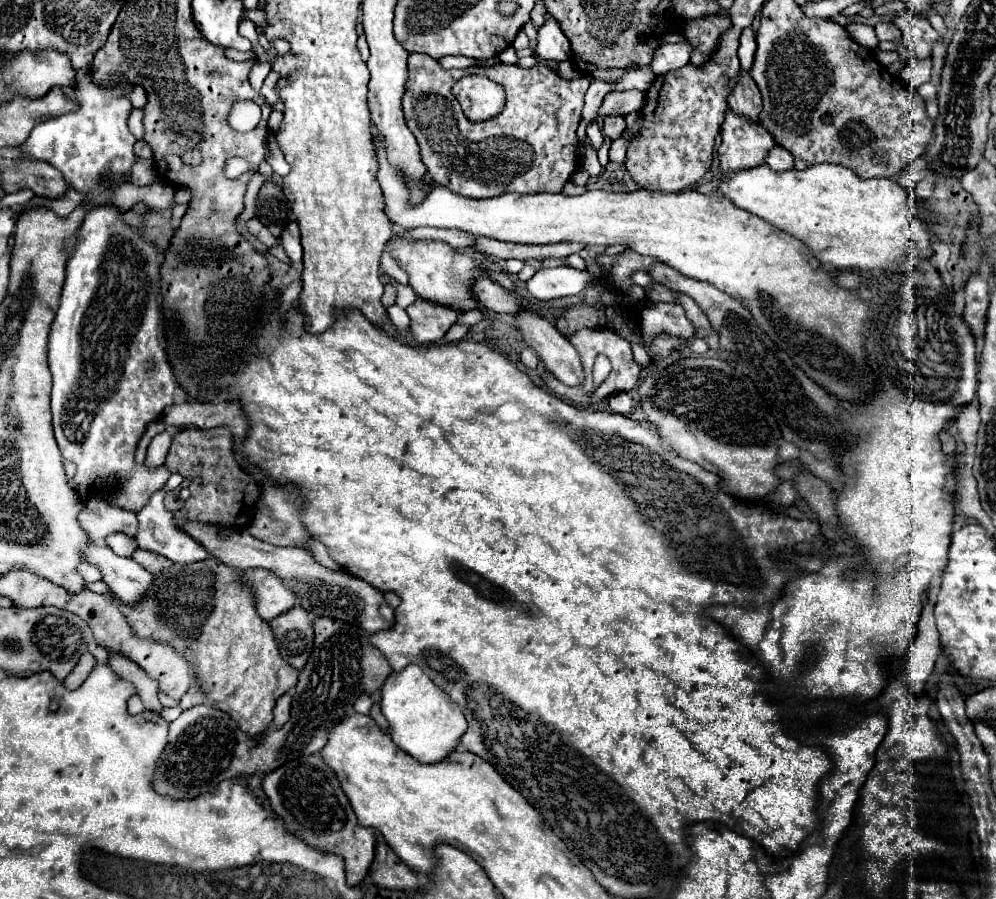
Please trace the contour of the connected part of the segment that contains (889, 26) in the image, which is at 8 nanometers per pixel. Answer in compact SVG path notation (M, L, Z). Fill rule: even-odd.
M881 22L874 27L880 41L894 41L900 43L901 32L892 22Z

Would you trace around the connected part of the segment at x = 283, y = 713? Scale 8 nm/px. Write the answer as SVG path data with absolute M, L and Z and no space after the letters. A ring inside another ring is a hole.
M292 691L284 693L274 707L274 727L284 725L284 721L288 721L288 713L290 713L290 701L292 701Z

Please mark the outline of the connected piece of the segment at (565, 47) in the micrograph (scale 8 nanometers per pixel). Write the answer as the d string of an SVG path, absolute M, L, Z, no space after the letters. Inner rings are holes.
M546 17L546 23L538 29L538 59L542 63L548 61L564 61L570 59L572 49L568 37L562 33L558 23L552 17Z

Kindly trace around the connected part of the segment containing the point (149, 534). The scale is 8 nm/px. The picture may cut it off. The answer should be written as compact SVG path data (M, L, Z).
M168 479L168 483L164 485L164 489L160 489L156 495L150 497L148 505L138 513L138 523L140 523L140 529L138 529L138 535L136 535L136 541L140 545L140 549L146 549L146 551L152 551L152 553L160 553L164 555L166 559L174 561L174 563L196 563L196 561L202 561L208 557L208 551L198 543L194 541L192 537L188 537L184 531L180 529L174 529L174 511L170 511L166 505L164 505L164 497L170 489L174 487L180 487L182 479Z

